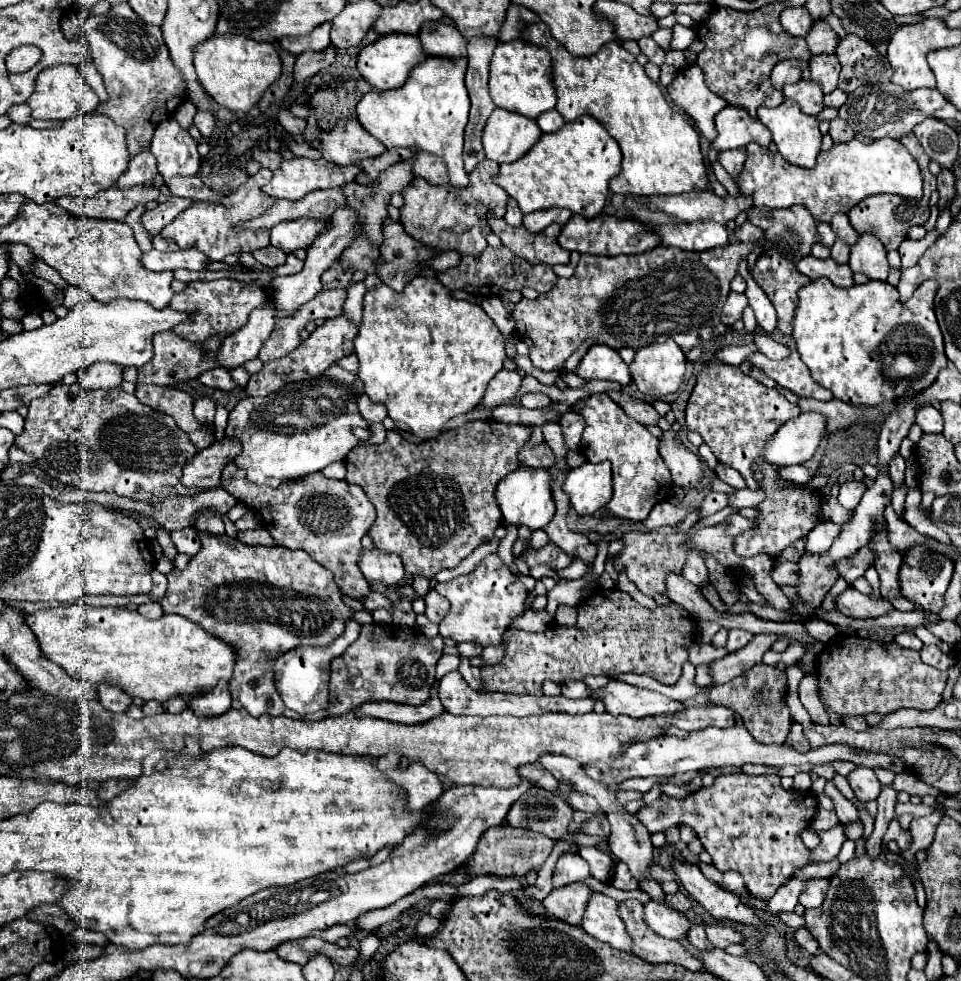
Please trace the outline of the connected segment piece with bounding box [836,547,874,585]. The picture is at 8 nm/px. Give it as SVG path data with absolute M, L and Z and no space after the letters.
M862 547L862 549L860 549L858 553L854 553L852 557L842 559L842 561L836 565L836 571L838 571L838 575L840 575L848 585L852 585L854 579L858 579L858 577L864 575L864 571L872 565L872 561L874 561L872 551L870 551L868 547Z

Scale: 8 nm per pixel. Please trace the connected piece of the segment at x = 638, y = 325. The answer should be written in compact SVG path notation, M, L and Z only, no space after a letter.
M730 243L730 245L724 245L724 247L716 247L716 249L708 249L708 251L702 251L702 253L688 253L688 251L680 251L676 247L656 247L644 255L618 255L618 256L597 256L591 254L581 254L580 263L576 267L576 273L570 277L570 279L558 279L556 283L556 289L552 289L550 293L544 293L540 295L536 301L530 301L530 299L522 299L520 303L516 303L514 311L512 311L512 317L516 321L516 335L524 341L530 343L530 359L532 363L542 369L542 371L552 371L552 369L558 369L564 365L564 361L586 341L586 339L596 339L596 343L604 343L612 349L620 349L620 347L632 347L632 349L640 349L644 345L650 345L650 343L664 343L666 339L672 339L676 341L682 349L692 349L692 347L700 347L712 339L718 339L722 335L726 335L726 331L730 327L726 327L722 321L720 321L720 313L722 313L722 305L728 297L728 291L730 291L730 281L734 279L736 275L736 267L740 263L742 257L746 257L752 249L756 247L756 243Z

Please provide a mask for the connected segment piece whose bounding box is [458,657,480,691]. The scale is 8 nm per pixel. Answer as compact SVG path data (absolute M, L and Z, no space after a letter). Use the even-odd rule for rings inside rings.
M460 657L460 667L458 667L458 671L462 673L462 677L466 679L466 683L468 683L474 691L480 689L480 669L472 667L470 661L468 661L468 657Z

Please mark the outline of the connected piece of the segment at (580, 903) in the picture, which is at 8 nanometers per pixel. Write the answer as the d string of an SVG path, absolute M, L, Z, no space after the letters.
M572 883L564 885L560 889L554 889L544 901L544 909L548 917L556 917L570 925L580 925L584 915L584 905L588 903L590 889L584 883Z

